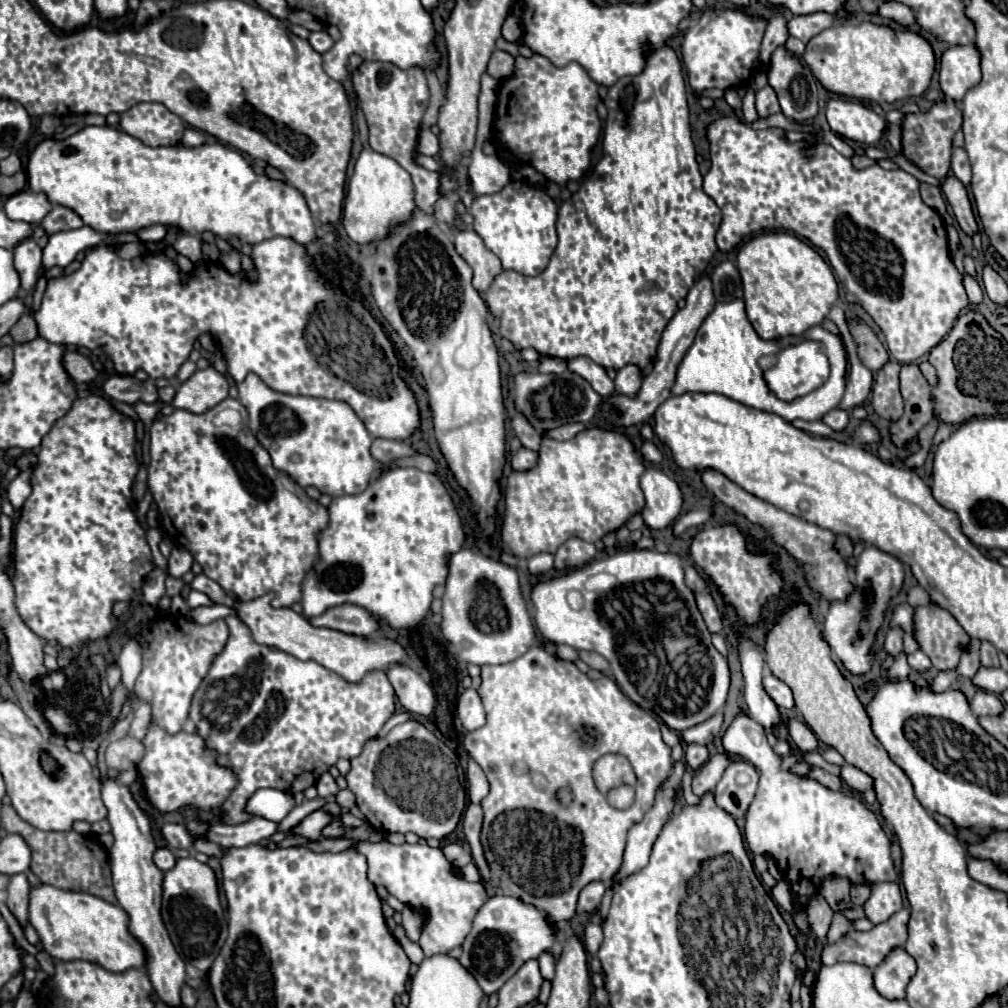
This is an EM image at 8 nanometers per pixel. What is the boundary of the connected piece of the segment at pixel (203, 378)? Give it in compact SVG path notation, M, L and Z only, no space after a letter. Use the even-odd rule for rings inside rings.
M208 366L206 370L196 370L184 384L180 384L170 404L174 408L202 414L226 398L228 398L226 378L218 374L212 366Z

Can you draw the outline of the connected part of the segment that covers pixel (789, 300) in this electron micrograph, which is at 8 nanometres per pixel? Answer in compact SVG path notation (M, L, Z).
M768 232L768 234L754 236L750 242L746 242L738 250L738 272L742 276L748 320L752 322L758 336L764 340L770 340L776 336L788 336L788 334L800 336L810 326L820 324L826 318L826 314L830 312L830 306L838 298L838 284L836 284L836 278L834 278L830 266L812 246L804 244L794 234Z

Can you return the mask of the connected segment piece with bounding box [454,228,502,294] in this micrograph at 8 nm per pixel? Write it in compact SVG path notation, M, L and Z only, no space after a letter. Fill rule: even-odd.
M460 230L454 238L456 252L470 264L474 270L474 288L484 294L494 278L502 272L502 262L494 256L474 230Z

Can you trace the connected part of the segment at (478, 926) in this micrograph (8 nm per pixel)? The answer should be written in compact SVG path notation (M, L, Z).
M492 896L478 910L472 930L462 944L462 954L458 962L476 978L486 996L496 994L516 970L532 958L538 958L542 952L550 950L556 940L556 930L544 920L544 914L534 906L520 902L510 896Z

